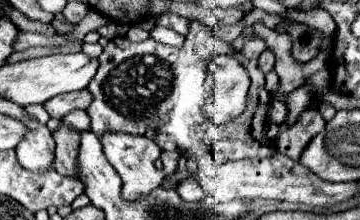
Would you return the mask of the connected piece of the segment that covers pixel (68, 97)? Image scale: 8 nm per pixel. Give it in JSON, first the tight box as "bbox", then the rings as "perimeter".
{"bbox":[43,90,89,120],"perimeter":[[[77,90],[77,92],[71,92],[71,94],[59,94],[51,100],[47,100],[43,106],[45,106],[45,110],[51,118],[61,120],[63,116],[67,116],[69,112],[73,112],[77,108],[85,110],[89,106],[89,92]]]}

